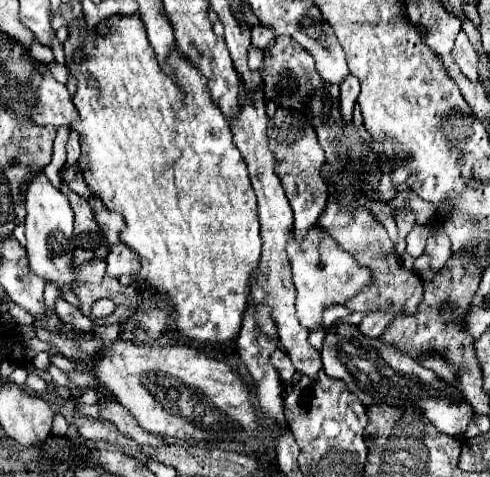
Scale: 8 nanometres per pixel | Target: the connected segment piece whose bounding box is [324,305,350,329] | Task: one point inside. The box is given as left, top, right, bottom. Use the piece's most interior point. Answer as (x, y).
(332, 314)

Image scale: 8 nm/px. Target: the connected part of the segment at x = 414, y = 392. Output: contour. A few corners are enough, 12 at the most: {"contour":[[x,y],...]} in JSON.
{"contour":[[354,325],[328,329],[326,375],[366,407],[416,407],[444,435],[474,411],[456,387]]}

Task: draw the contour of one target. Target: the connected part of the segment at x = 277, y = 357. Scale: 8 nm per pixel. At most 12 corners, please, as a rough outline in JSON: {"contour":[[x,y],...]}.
{"contour":[[284,349],[274,351],[272,363],[282,381],[290,381],[296,369]]}

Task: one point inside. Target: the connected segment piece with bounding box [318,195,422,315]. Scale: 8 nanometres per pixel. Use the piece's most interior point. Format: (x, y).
(396, 289)

